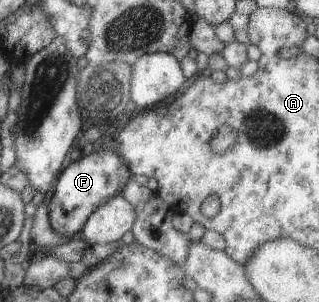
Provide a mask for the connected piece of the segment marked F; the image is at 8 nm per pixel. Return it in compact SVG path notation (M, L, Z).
M97 147L87 156L70 163L64 168L54 184L52 197L47 204L50 227L63 238L75 237L88 216L104 202L120 195L131 173L116 152L104 151Z

